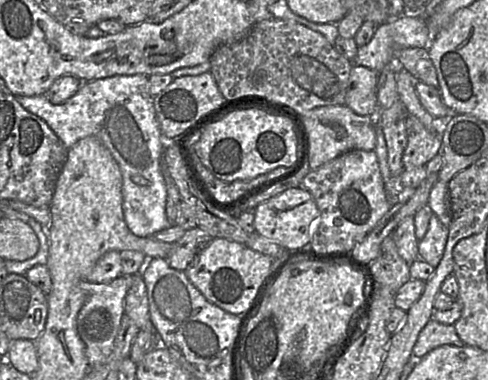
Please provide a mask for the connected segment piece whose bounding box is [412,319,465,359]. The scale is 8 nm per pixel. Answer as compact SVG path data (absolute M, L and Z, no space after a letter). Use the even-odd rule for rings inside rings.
M430 319L419 333L412 353L415 358L421 359L442 345L464 346L465 343L458 336L454 325L446 325Z

